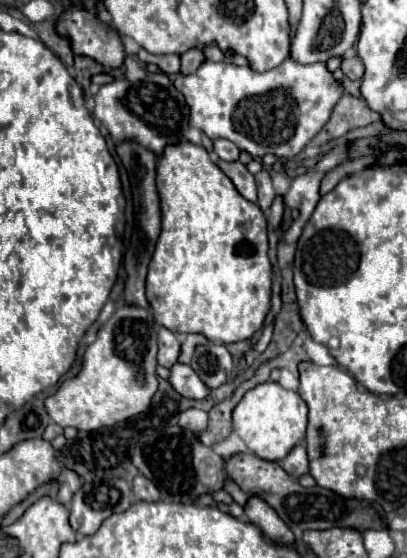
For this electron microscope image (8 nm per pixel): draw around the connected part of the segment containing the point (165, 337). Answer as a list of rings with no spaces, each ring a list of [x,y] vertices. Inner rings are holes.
[[[161,327],[159,329],[157,363],[163,365],[163,367],[173,367],[177,363],[177,359],[179,359],[179,353],[181,353],[181,339],[173,331]]]

